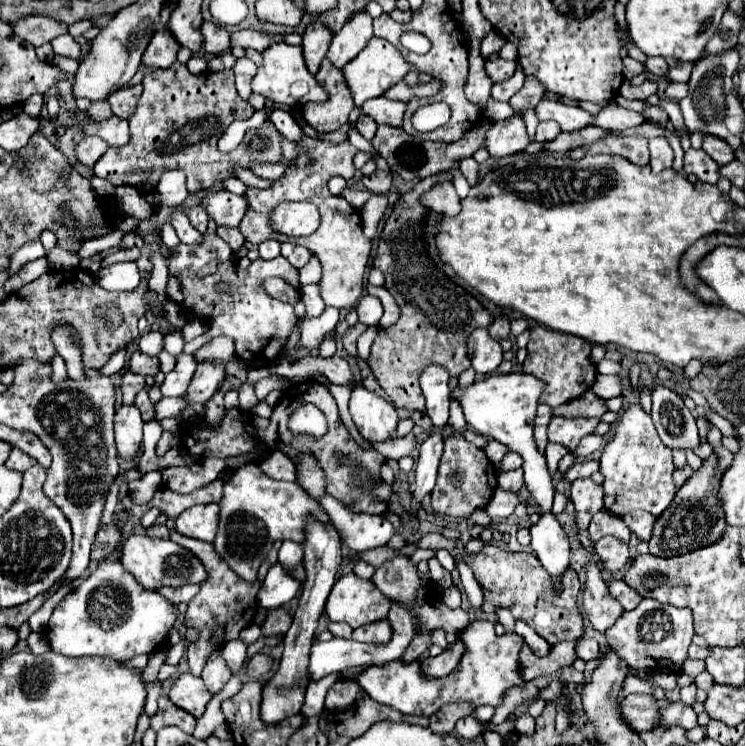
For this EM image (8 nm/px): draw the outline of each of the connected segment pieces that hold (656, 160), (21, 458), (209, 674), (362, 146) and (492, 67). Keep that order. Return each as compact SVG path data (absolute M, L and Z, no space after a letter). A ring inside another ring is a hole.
M650 139L650 167L652 173L660 173L668 167L672 167L674 153L666 139Z
M14 447L12 453L10 453L10 457L8 457L8 461L6 461L6 467L24 473L24 471L30 469L34 463L36 463L36 459L32 459L30 455L26 455L24 451L18 451L18 449Z
M214 651L212 659L206 661L206 667L204 667L204 671L202 671L202 679L204 679L206 687L208 687L208 691L210 691L212 695L216 695L216 693L228 683L230 677L232 677L232 671L228 669L228 665L226 665L226 661L222 659L220 651Z
M352 127L352 131L350 131L350 135L348 135L348 139L350 139L350 143L358 149L358 151L364 151L364 153L370 153L370 141L366 141L360 133L358 133L358 129L356 127Z
M494 59L494 61L486 61L486 73L490 75L490 79L494 81L494 83L498 83L498 81L504 81L504 79L508 79L508 77L512 77L514 75L514 71L516 71L516 61L504 61L504 59Z

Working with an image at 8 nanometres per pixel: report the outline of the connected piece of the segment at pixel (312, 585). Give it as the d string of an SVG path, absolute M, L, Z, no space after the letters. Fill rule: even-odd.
M310 521L306 525L306 541L302 543L304 547L304 569L306 569L306 581L304 581L304 591L300 597L298 611L294 613L294 621L290 629L286 631L284 637L284 655L280 661L278 671L270 679L270 683L264 687L262 695L262 707L260 707L260 717L264 723L280 723L292 715L298 715L304 703L304 689L306 689L306 667L308 667L308 655L310 647L316 635L318 619L320 613L324 611L326 599L330 595L330 589L336 581L336 571L342 563L342 543L338 537L338 531L332 525L322 525L318 521Z

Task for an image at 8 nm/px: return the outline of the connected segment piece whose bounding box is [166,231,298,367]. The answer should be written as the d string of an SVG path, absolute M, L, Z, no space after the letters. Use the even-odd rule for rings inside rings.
M204 231L200 245L176 245L170 251L170 277L168 277L168 299L174 301L184 313L204 315L206 331L184 345L184 353L194 355L202 345L210 343L210 339L218 335L226 335L234 341L236 357L244 361L248 367L268 367L278 361L292 329L297 322L294 307L282 301L272 299L260 289L260 283L266 277L282 277L290 285L298 287L298 269L288 263L282 255L278 255L272 261L256 259L250 263L250 267L238 269L238 259L230 251L228 243L224 243L216 233ZM224 281L230 283L230 289L234 295L220 295L216 291L216 283Z

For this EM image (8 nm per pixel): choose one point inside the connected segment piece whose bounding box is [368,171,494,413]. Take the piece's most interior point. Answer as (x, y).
(427, 299)

